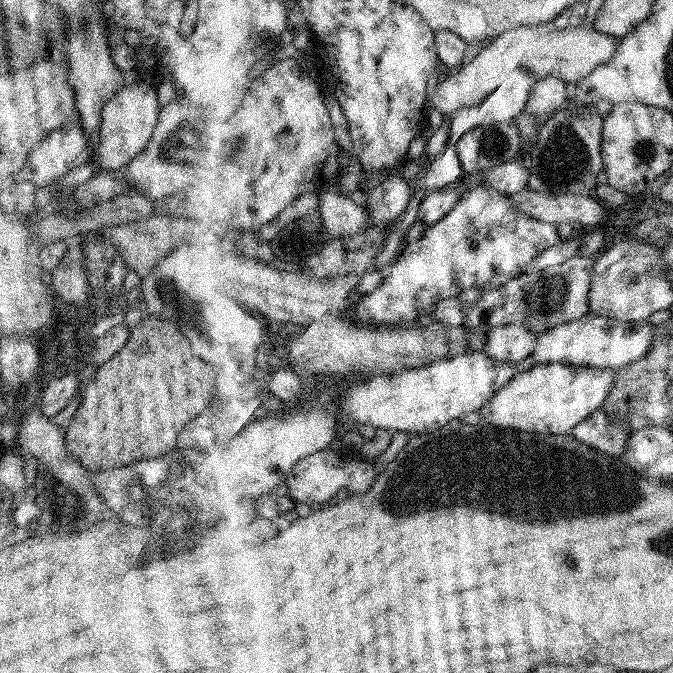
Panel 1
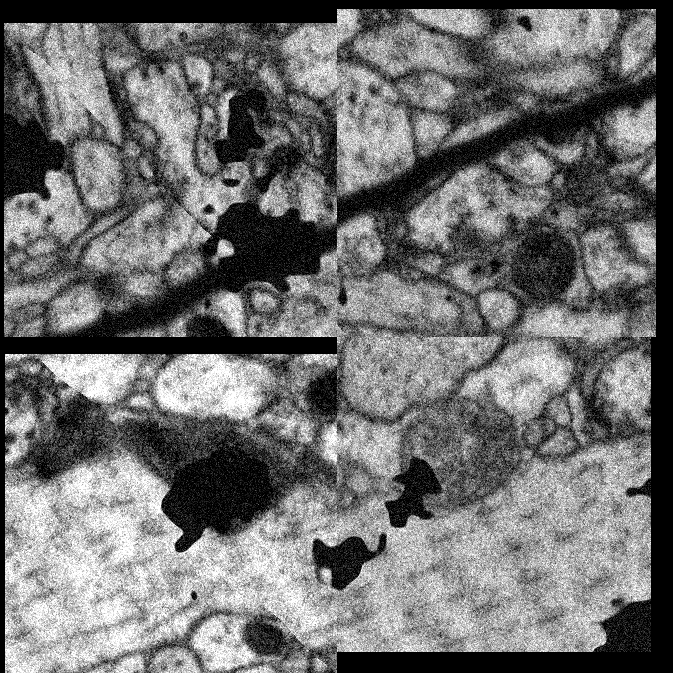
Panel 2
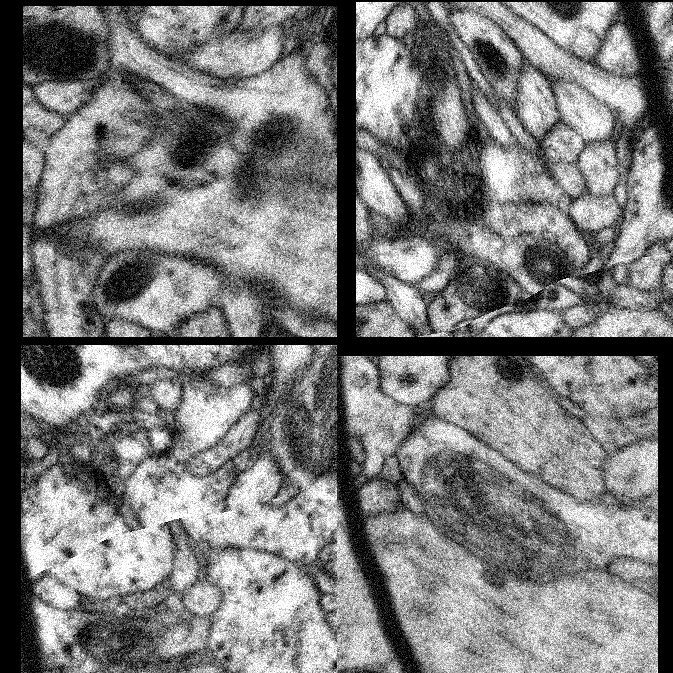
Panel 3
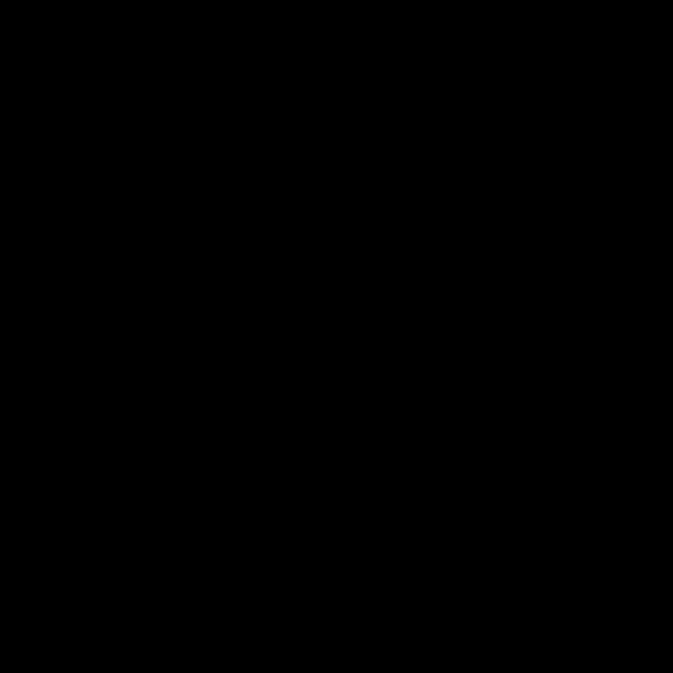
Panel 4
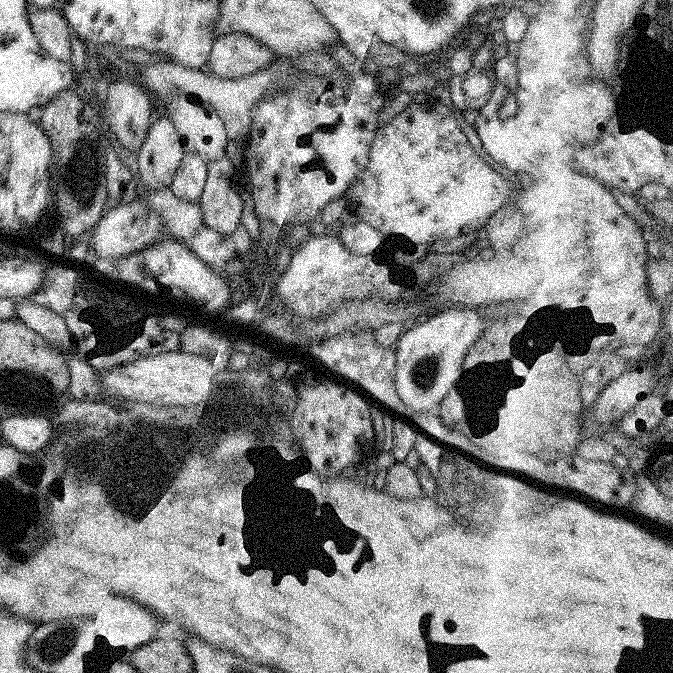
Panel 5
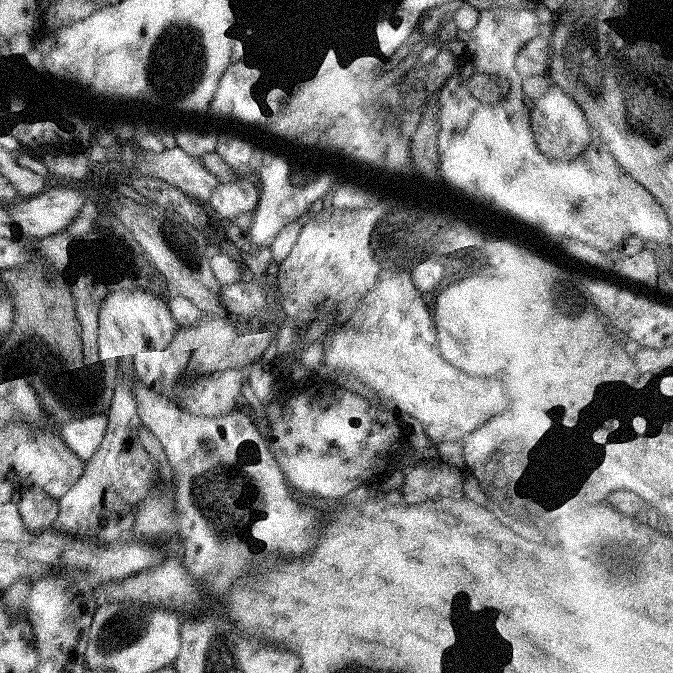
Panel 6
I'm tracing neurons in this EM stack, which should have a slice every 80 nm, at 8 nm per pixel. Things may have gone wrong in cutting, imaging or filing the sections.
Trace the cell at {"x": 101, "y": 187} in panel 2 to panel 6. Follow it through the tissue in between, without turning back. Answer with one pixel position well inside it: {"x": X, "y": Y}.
{"x": 560, "y": 128}

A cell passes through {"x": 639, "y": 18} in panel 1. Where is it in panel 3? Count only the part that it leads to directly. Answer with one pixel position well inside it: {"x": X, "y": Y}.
{"x": 627, "y": 99}

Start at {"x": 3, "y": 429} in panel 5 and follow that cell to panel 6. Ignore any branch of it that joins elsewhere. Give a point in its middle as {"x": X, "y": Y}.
{"x": 86, "y": 437}

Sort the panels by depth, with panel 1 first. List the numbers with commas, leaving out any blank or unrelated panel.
1, 2, 5, 3, 6

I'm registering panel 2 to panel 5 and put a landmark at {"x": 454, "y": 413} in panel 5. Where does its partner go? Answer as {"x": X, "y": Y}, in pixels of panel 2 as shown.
{"x": 484, "y": 344}

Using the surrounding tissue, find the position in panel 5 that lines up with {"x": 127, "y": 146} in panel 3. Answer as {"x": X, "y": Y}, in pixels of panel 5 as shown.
{"x": 87, "y": 483}

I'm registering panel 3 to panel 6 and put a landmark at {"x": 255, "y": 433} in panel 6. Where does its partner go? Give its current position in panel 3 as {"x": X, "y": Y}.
{"x": 309, "y": 68}

